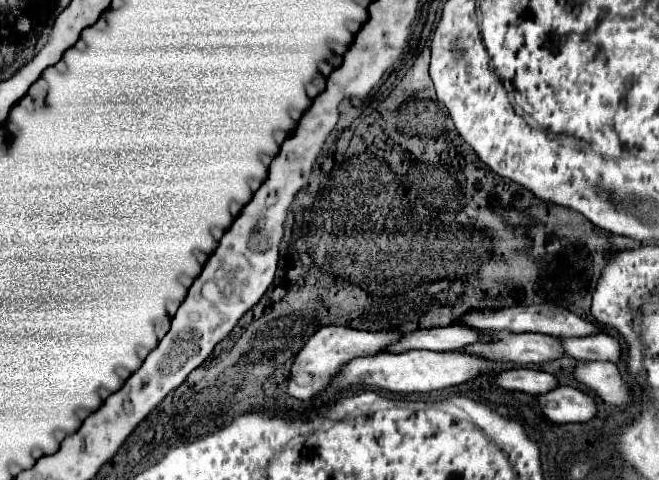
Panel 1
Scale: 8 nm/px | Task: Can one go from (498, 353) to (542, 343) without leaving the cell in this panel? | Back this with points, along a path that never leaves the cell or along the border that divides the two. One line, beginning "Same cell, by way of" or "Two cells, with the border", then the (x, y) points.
Same cell, by way of (538, 338)

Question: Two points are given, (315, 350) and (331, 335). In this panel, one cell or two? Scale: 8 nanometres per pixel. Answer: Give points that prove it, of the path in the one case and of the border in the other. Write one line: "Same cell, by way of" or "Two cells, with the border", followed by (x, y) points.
Same cell, by way of (328, 348)

